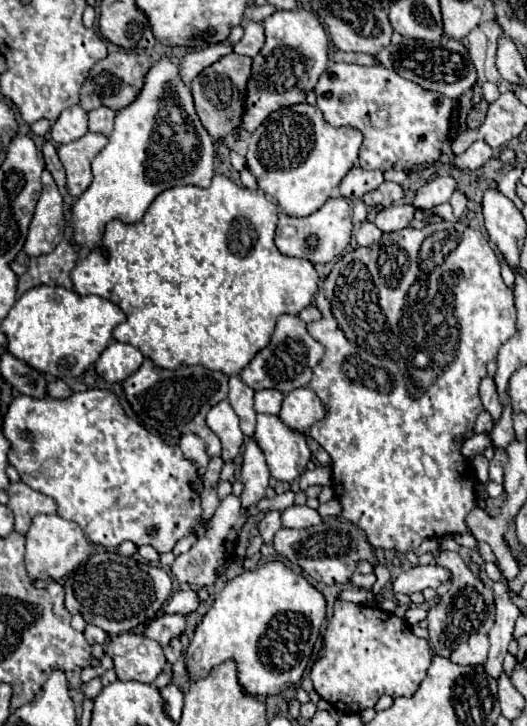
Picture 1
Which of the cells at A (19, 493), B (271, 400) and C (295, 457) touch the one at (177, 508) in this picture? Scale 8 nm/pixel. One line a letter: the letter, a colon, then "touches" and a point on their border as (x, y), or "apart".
A: touches (41, 492)
B: apart
C: apart

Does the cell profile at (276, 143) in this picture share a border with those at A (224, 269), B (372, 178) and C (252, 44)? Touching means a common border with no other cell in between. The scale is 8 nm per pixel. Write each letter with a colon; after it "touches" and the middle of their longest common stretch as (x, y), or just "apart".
A: touches (290, 214)
B: touches (345, 175)
C: apart

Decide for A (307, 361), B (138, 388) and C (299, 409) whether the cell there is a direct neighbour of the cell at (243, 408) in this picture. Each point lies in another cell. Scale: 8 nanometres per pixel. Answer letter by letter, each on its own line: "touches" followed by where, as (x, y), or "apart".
A: touches (245, 383)
B: touches (228, 388)
C: apart

